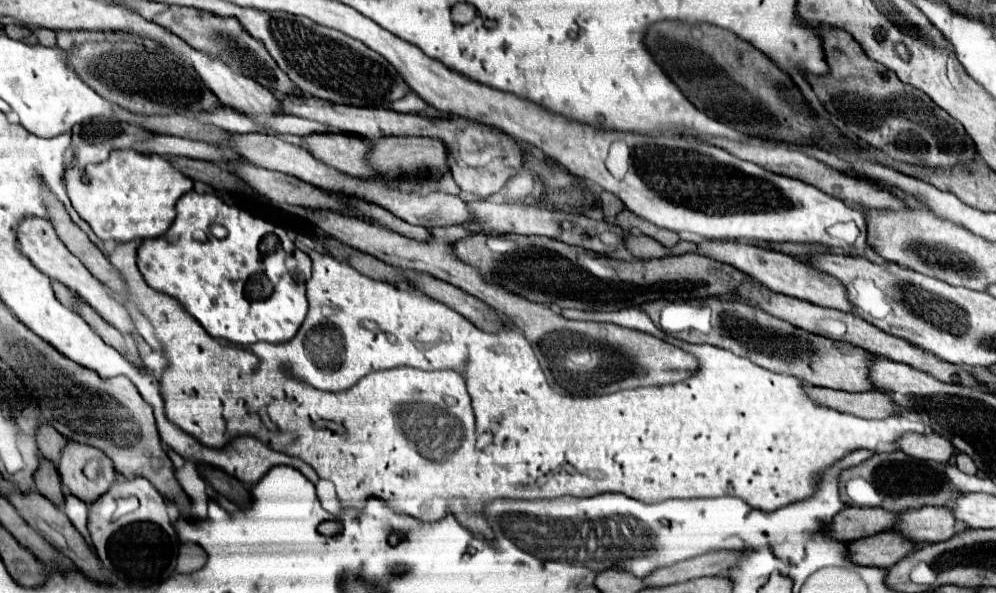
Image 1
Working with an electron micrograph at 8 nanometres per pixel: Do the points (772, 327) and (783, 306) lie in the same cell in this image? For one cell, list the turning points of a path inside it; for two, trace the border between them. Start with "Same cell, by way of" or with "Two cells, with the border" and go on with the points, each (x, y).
Two cells, with the border (738, 298), (756, 303), (757, 307), (773, 314), (776, 318), (790, 322), (796, 328), (829, 338)

